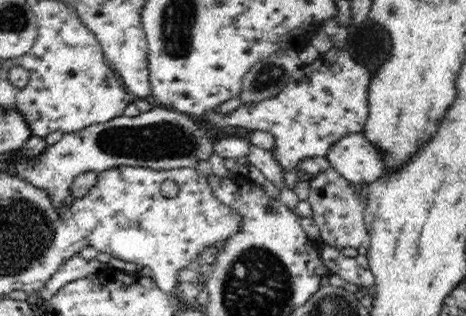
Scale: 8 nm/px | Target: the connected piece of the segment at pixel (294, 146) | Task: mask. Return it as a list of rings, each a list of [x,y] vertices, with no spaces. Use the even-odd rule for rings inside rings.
[[[333,47],[311,64],[303,65],[282,89],[279,96],[250,106],[239,106],[231,115],[219,116],[215,111],[206,115],[206,119],[221,127],[253,127],[269,132],[274,137],[275,147],[271,149],[273,158],[281,164],[283,173],[297,171],[299,164],[310,157],[326,157],[330,149],[342,137],[349,133],[364,131],[369,117],[369,86],[371,73],[356,63],[345,50],[333,50]]]

